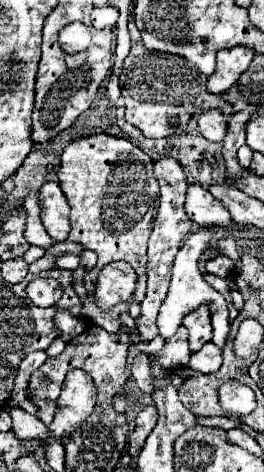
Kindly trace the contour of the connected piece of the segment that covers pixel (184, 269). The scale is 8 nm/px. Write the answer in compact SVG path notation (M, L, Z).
M198 229L196 233L190 233L190 237L184 241L182 249L176 255L174 271L172 271L172 279L170 279L170 287L168 287L168 297L164 299L164 303L160 307L160 313L158 313L158 329L160 329L160 335L164 339L170 339L178 331L178 327L182 325L182 319L188 313L196 311L204 303L210 307L210 313L214 317L214 341L226 341L228 339L230 325L228 325L228 307L226 307L226 301L224 301L224 297L216 289L212 289L204 281L204 273L198 269L198 259L206 251L206 247L212 241L212 237L214 235L212 235L210 229Z

